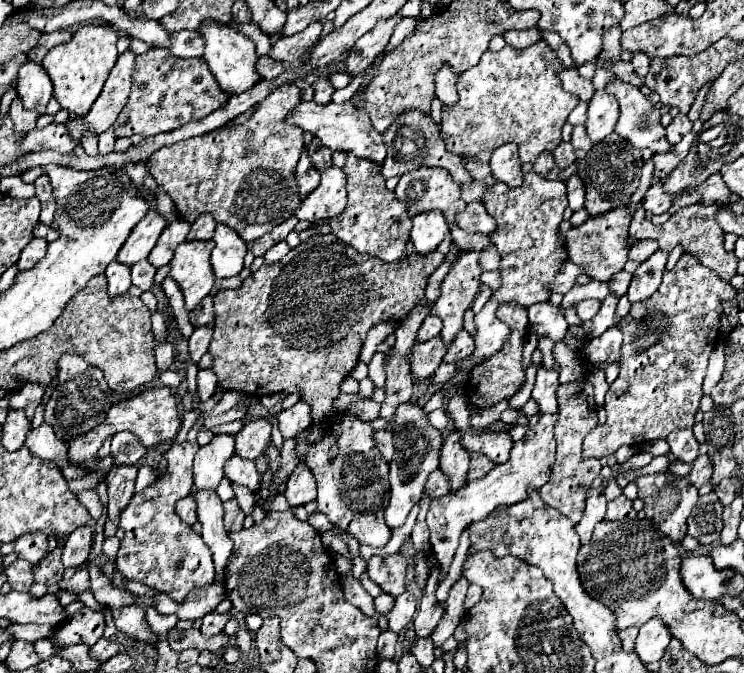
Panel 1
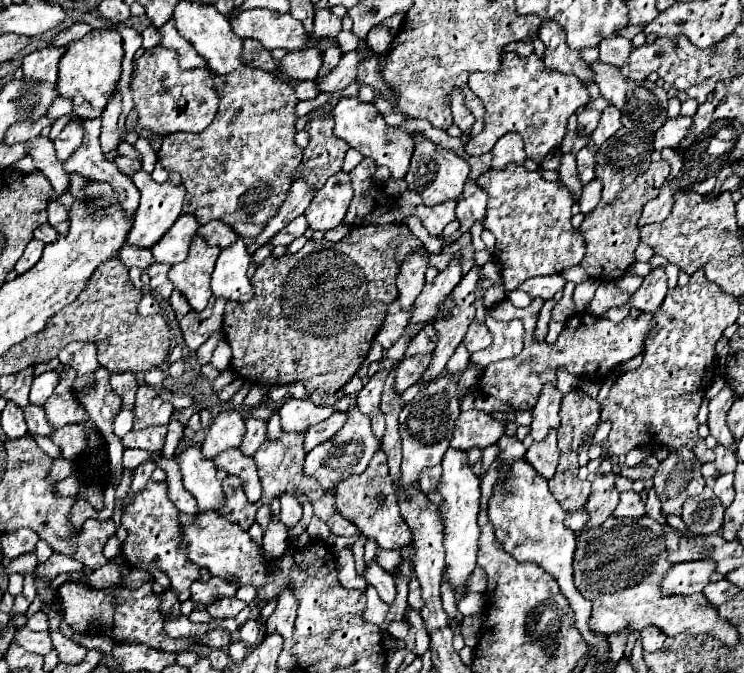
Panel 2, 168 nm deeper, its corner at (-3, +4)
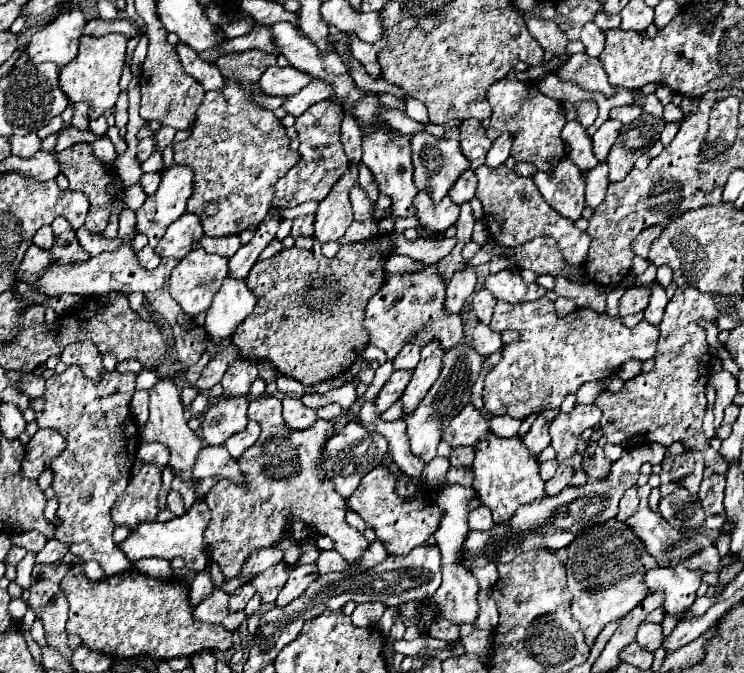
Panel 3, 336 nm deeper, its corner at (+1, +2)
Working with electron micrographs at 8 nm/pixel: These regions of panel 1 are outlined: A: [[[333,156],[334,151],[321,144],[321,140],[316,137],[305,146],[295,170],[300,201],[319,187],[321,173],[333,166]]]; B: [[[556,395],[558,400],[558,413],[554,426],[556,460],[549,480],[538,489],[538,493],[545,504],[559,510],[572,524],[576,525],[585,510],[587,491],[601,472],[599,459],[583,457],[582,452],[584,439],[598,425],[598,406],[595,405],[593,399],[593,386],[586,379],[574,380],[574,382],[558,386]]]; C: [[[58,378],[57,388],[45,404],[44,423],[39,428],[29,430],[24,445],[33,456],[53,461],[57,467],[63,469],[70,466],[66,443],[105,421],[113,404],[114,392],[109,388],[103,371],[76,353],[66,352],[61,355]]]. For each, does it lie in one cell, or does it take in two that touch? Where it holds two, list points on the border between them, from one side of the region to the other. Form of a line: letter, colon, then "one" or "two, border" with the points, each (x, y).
A: two, border (304, 153), (308, 156), (312, 166), (320, 173)
B: one
C: two, border (44, 423), (48, 423), (65, 443)

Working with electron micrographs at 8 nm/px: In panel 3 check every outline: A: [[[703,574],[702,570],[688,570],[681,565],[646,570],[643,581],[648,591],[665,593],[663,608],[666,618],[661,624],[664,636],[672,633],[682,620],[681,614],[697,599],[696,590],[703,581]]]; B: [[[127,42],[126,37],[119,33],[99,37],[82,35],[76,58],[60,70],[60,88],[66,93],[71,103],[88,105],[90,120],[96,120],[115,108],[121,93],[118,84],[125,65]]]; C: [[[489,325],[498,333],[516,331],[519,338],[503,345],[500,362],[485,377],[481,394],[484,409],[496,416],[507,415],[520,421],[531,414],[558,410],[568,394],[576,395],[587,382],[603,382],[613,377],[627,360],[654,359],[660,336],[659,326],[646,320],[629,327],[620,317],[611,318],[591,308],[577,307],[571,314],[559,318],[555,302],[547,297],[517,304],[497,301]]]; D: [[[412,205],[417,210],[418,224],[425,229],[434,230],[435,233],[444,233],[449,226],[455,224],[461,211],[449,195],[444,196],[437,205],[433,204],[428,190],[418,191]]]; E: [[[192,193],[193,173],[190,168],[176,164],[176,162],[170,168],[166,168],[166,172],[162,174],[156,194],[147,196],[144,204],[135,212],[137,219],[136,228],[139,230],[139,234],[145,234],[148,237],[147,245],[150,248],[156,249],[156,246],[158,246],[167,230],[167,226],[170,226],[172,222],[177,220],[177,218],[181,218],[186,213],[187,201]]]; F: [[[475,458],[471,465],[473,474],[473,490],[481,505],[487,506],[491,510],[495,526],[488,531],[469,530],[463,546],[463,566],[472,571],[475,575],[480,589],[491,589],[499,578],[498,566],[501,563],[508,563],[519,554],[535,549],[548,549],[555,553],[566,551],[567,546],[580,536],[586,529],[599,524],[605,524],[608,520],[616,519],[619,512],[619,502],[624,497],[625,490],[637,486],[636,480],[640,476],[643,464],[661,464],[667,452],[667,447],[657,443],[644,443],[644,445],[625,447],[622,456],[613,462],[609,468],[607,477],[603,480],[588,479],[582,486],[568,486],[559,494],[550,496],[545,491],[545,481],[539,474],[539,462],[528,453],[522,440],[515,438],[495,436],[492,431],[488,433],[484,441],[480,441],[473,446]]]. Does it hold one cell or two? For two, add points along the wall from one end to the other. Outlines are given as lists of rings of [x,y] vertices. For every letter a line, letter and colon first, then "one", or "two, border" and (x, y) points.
A: one
B: one
C: one
D: one
E: one
F: two, border (547, 495), (544, 495), (539, 500), (522, 504), (512, 514), (509, 522), (495, 525)

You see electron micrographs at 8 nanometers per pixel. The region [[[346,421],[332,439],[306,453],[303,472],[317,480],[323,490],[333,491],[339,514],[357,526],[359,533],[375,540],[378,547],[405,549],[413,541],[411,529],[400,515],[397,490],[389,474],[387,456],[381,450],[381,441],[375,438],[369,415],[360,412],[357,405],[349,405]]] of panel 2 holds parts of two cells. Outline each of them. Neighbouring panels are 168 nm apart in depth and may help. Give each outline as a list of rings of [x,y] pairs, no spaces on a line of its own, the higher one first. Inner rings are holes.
[[[349,405],[345,411],[346,421],[332,439],[312,448],[306,453],[303,472],[317,480],[323,490],[333,491],[336,484],[349,476],[358,475],[366,470],[372,455],[381,449],[381,441],[375,438],[369,415],[360,412],[357,405]]]
[[[379,449],[372,455],[366,470],[358,475],[349,476],[336,484],[334,490],[335,507],[339,514],[357,526],[359,533],[367,539],[375,540],[378,547],[394,550],[405,549],[413,541],[411,529],[400,515],[397,490],[392,476],[389,474],[387,456]]]

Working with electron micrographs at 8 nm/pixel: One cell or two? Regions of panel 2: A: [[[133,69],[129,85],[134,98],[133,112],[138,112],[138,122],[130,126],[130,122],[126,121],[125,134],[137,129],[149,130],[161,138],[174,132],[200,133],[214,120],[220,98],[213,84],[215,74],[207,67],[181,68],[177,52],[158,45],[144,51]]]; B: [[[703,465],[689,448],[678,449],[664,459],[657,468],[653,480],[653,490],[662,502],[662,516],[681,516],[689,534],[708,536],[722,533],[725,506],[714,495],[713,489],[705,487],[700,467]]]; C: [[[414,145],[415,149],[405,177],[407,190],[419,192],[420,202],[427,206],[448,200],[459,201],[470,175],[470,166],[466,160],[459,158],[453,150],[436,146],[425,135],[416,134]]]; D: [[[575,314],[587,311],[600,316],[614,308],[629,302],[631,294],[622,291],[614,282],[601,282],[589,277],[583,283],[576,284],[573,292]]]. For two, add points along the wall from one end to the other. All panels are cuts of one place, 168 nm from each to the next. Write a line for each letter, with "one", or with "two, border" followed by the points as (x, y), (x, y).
A: one
B: two, border (705, 488), (698, 494), (689, 497), (682, 504), (680, 508), (681, 515)
C: one
D: two, border (600, 281), (585, 307), (586, 310)

